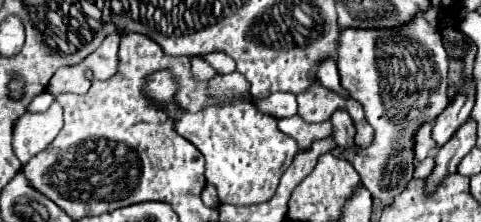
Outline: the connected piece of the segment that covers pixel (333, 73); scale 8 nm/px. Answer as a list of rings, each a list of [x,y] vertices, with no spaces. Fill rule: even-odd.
[[[333,58],[325,60],[325,64],[321,64],[321,68],[317,68],[317,78],[319,78],[319,82],[321,82],[325,88],[333,90],[335,94],[343,96],[345,100],[351,98],[349,92],[339,84],[339,72],[337,72],[337,66],[335,66]]]

